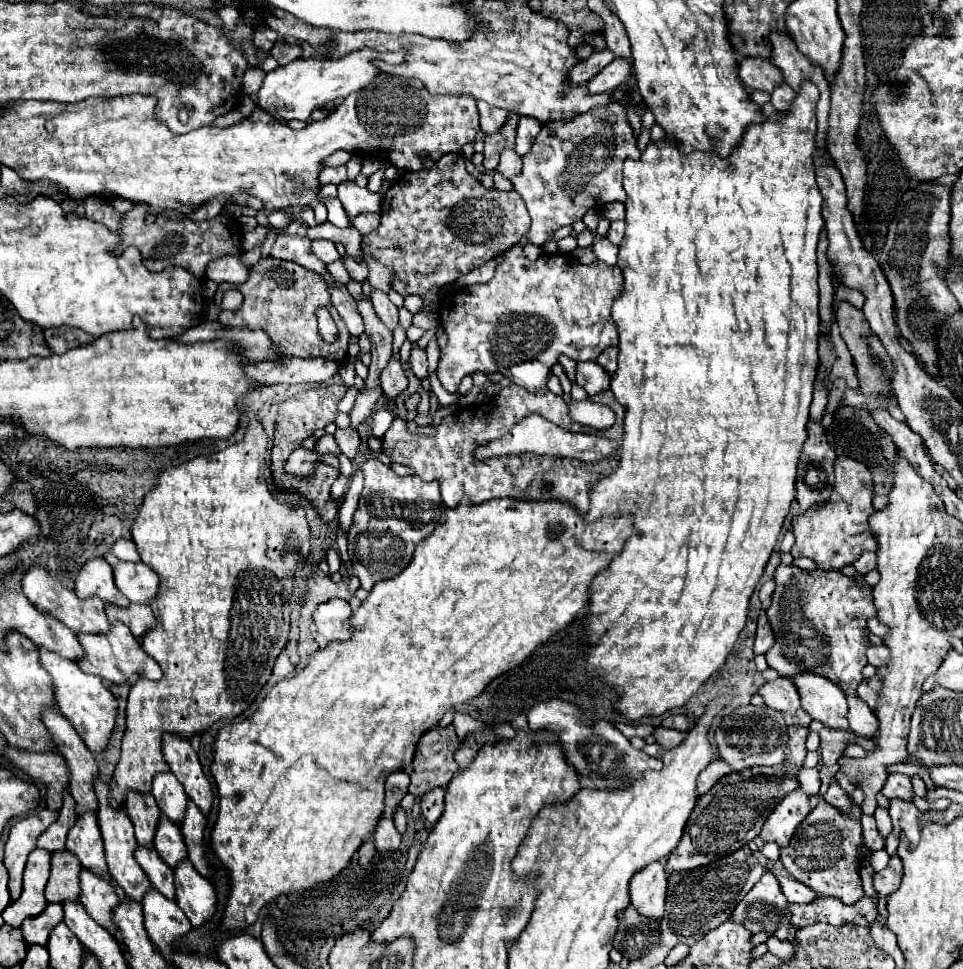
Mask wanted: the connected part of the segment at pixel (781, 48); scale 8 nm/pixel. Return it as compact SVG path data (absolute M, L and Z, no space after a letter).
M772 31L770 43L772 43L770 63L780 67L782 75L784 75L784 81L790 83L790 87L794 91L798 91L798 85L800 85L802 79L810 79L818 85L820 103L818 103L818 109L816 109L816 115L818 115L816 139L818 139L818 145L824 147L824 135L826 135L826 129L828 129L828 111L830 111L830 85L824 77L824 71L814 69L812 61L806 59L806 55L802 55L798 51L798 47L794 45L794 41L788 35Z

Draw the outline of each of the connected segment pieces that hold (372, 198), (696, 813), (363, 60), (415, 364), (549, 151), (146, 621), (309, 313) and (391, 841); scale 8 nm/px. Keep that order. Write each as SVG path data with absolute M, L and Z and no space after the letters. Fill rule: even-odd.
M346 181L338 185L338 199L342 201L348 219L354 219L360 213L380 213L382 197L380 193L370 193L368 187L358 187L354 181Z
M788 727L788 761L782 765L774 767L750 767L738 773L730 773L722 777L708 793L698 797L698 803L686 823L684 835L678 843L678 847L668 855L666 861L666 871L692 871L698 867L706 867L714 863L714 859L726 857L740 847L744 847L750 839L754 839L768 813L774 809L774 805L794 791L798 787L796 773L804 763L806 757L806 737L808 729L806 727Z
M358 49L342 59L326 59L326 57L310 57L310 59L296 59L284 67L278 67L266 73L264 83L258 91L258 107L272 115L274 119L302 119L306 121L314 109L324 107L330 101L340 97L348 97L350 93L366 87L380 71L372 65L372 59L382 59L386 63L402 63L404 51L396 53L378 53L374 49Z
M412 343L412 353L410 353L410 367L412 367L414 375L416 375L416 377L420 377L420 379L428 375L428 371L426 371L426 367L428 367L428 363L426 363L426 351L422 351L418 343Z
M618 101L608 103L606 107L596 107L594 111L582 113L582 115L574 117L574 121L542 125L542 131L538 133L530 153L526 157L522 157L524 159L522 173L510 179L514 185L514 191L518 191L522 195L522 199L528 207L528 213L532 217L530 231L526 233L530 243L542 247L554 235L554 231L558 231L564 225L572 225L574 221L580 221L588 209L598 209L610 201L624 201L626 193L622 189L622 163L626 157L638 159L640 149L636 145L634 131L626 119L626 109ZM608 115L616 115L616 121L610 123L610 121L602 119Z
M106 603L106 615L108 615L110 623L122 621L124 625L128 625L128 629L132 631L134 637L142 637L150 627L156 625L150 605L130 603L130 607L122 609L122 607L112 607L112 603Z
M264 257L256 265L252 265L250 279L238 285L238 291L244 295L242 307L238 311L220 311L218 315L218 323L222 323L224 327L248 327L252 331L264 329L274 341L274 347L278 347L280 355L324 357L332 361L346 359L350 333L346 331L346 325L342 323L338 311L332 307L326 283L318 273L298 267L298 263ZM322 305L330 309L332 319L338 327L338 337L332 343L324 341L316 327L314 311Z
M382 817L374 829L374 841L378 853L396 851L400 847L400 833L394 827L394 821L390 817Z

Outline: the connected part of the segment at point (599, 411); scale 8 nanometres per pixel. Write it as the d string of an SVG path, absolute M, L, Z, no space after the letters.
M590 401L570 403L570 417L594 429L606 429L612 427L614 423L614 411L610 407L600 403L590 403Z

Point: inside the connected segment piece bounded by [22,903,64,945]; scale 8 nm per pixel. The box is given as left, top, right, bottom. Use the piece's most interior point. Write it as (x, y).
(36, 930)

